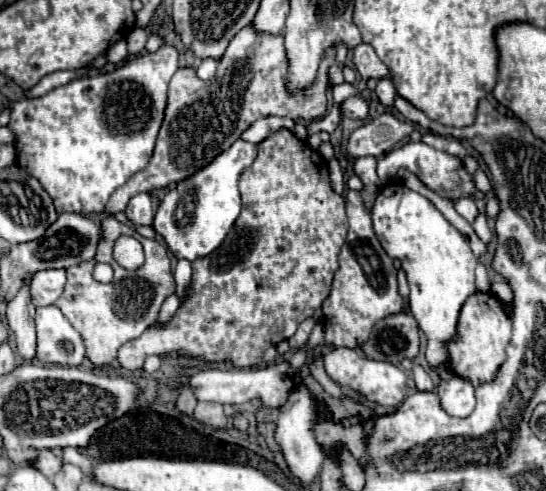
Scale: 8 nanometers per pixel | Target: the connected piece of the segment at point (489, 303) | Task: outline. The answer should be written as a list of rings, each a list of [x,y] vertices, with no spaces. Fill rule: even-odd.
[[[493,292],[487,294],[473,294],[469,302],[465,302],[461,310],[461,322],[457,328],[457,338],[449,342],[449,368],[465,378],[471,380],[475,386],[491,382],[497,368],[505,362],[505,348],[511,340],[511,318],[503,312],[501,302],[495,298]]]

